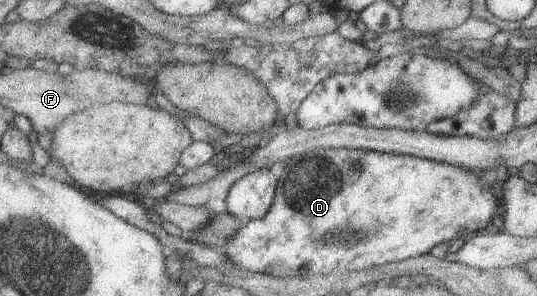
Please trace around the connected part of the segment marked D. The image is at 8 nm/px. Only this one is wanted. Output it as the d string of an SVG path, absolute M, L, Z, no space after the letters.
M321 149L308 155L301 155L295 158L290 158L287 162L284 163L281 167L278 168L278 176L279 176L279 188L277 189L277 194L275 197L275 204L272 206L269 214L262 219L253 219L249 224L246 224L243 228L240 228L239 231L236 232L236 235L233 238L230 238L227 241L227 246L225 248L227 258L230 263L233 263L237 269L241 271L254 272L254 273L263 273L266 275L271 275L274 277L281 278L293 278L293 277L302 277L308 278L308 276L314 275L330 275L332 273L342 272L344 274L348 274L349 272L360 272L361 270L368 270L369 268L375 268L386 263L396 263L397 261L406 260L407 258L417 257L421 255L426 255L430 253L438 244L441 243L449 243L454 238L460 238L460 236L464 236L465 238L470 238L474 234L479 233L480 230L484 230L486 226L490 226L490 222L497 217L502 217L503 208L498 204L498 201L501 199L500 197L494 196L494 192L492 192L491 184L492 184L492 174L482 173L478 174L478 172L474 172L470 169L466 169L460 166L450 165L447 163L440 163L431 159L422 159L421 157L416 157L413 155L402 155L395 153L384 153L381 151L360 151L357 149Z

